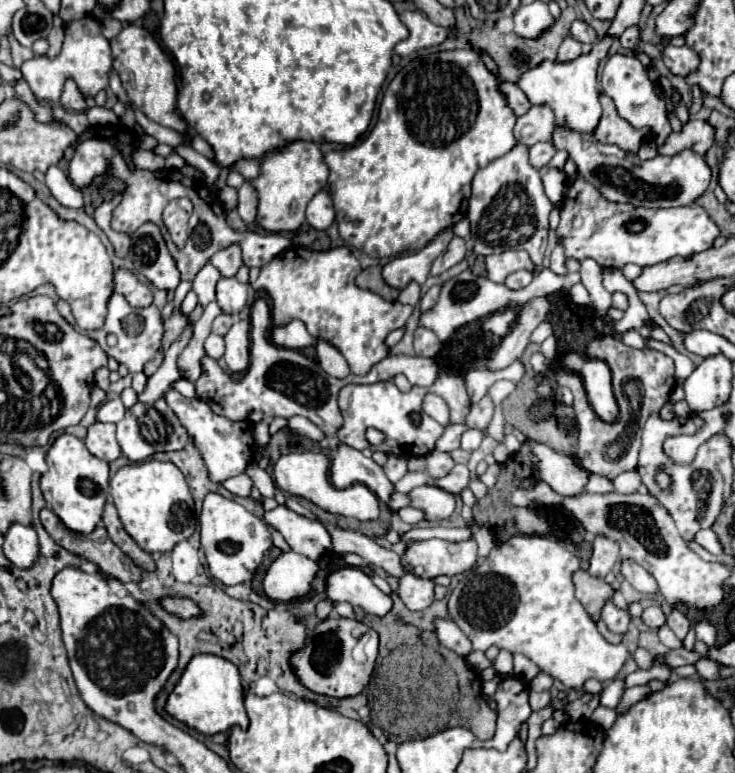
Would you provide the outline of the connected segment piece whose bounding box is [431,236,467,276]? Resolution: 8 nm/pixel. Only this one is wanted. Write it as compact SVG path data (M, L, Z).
M455 236L455 238L451 240L451 244L447 246L447 250L445 250L441 256L437 256L437 260L433 262L431 274L437 276L437 274L449 270L451 266L459 264L459 262L465 258L465 254L467 254L467 242L465 242L463 238L457 238L457 236Z

